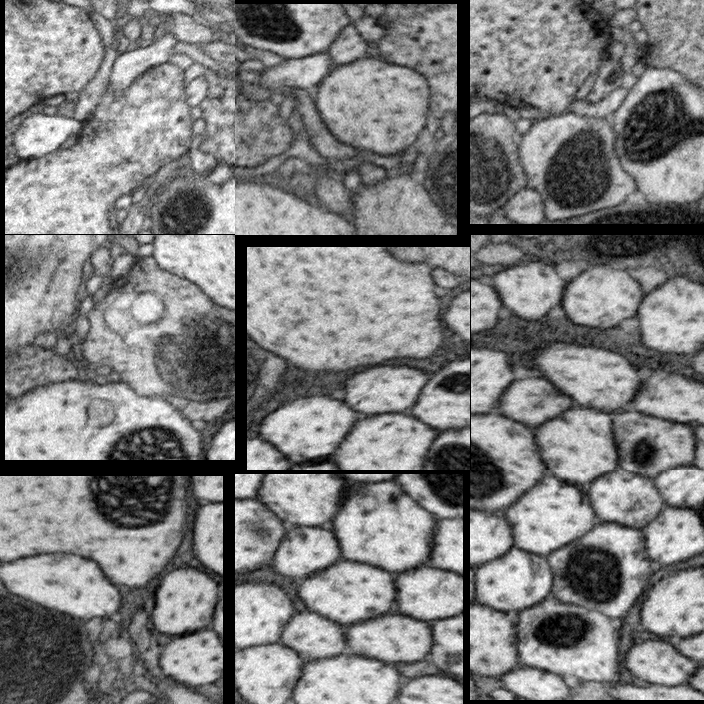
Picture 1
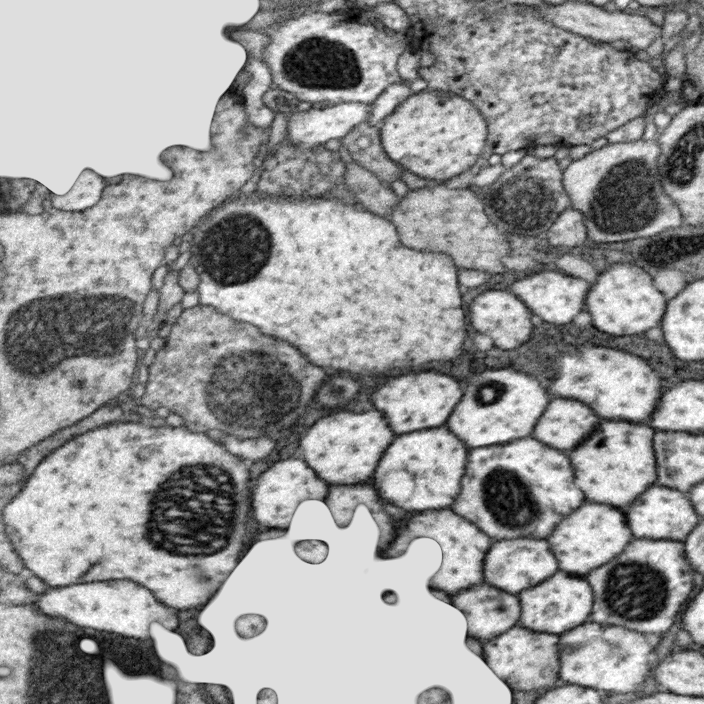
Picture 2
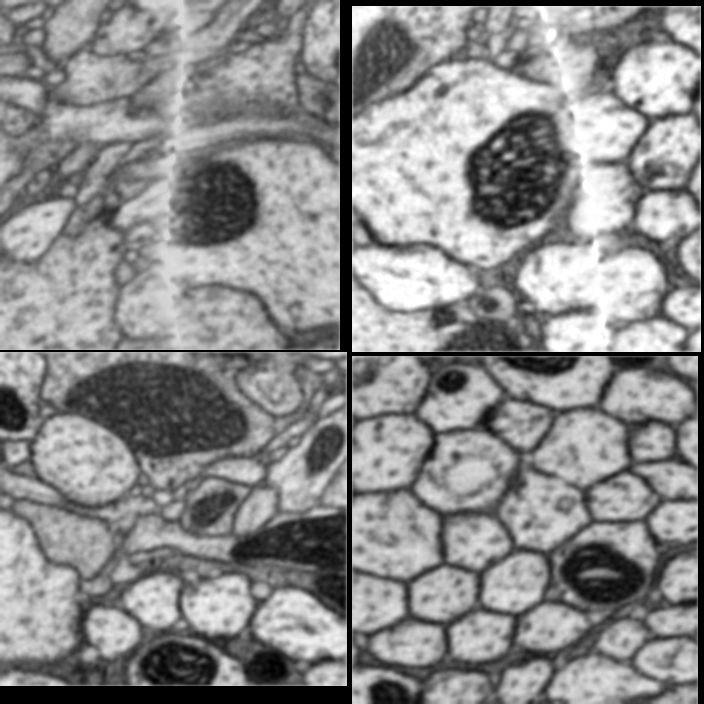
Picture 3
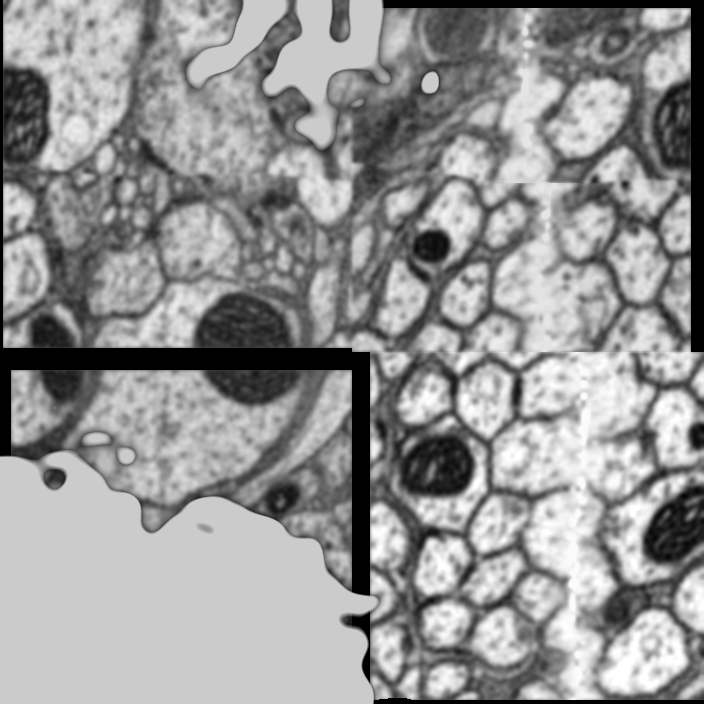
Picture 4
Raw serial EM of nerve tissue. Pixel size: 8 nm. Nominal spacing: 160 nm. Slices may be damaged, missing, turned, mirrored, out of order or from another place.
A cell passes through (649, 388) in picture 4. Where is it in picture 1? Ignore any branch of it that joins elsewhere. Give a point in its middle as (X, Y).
(475, 463)

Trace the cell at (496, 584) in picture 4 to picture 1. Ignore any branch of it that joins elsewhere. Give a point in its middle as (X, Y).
(686, 484)

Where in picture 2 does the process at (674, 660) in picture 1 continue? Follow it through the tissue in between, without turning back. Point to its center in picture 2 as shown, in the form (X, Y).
(685, 673)

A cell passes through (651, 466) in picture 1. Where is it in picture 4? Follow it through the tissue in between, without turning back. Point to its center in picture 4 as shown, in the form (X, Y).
(535, 596)

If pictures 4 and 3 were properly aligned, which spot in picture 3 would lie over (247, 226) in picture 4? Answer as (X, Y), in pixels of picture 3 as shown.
(105, 277)

